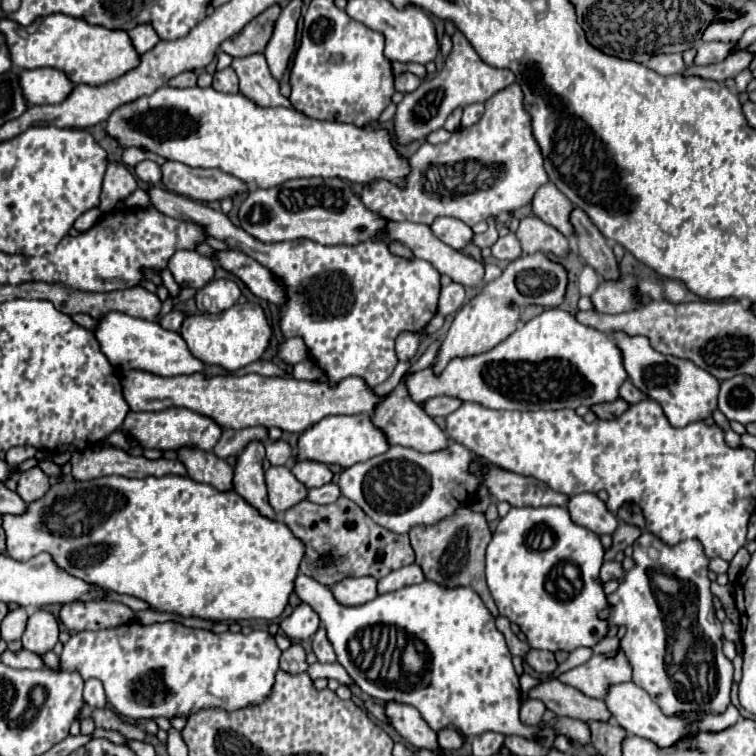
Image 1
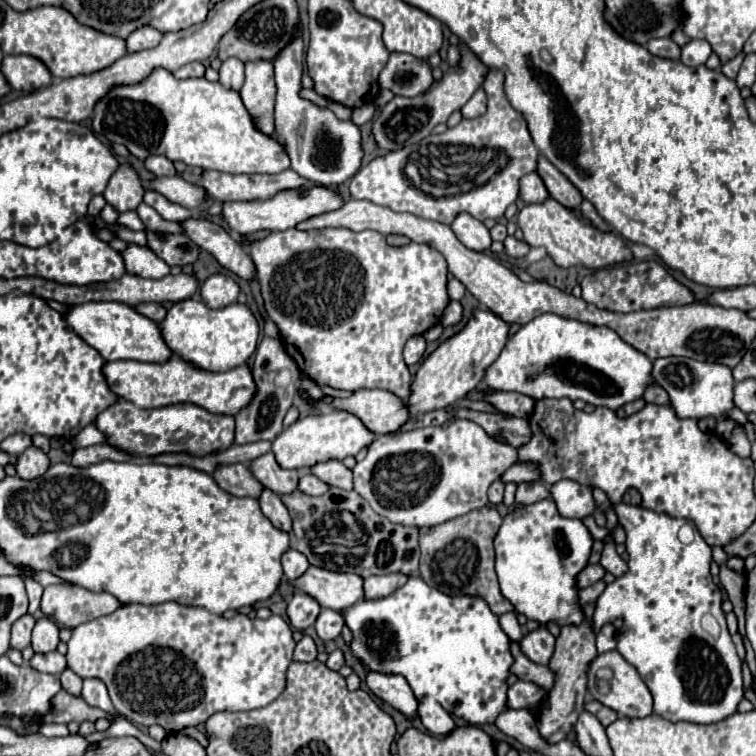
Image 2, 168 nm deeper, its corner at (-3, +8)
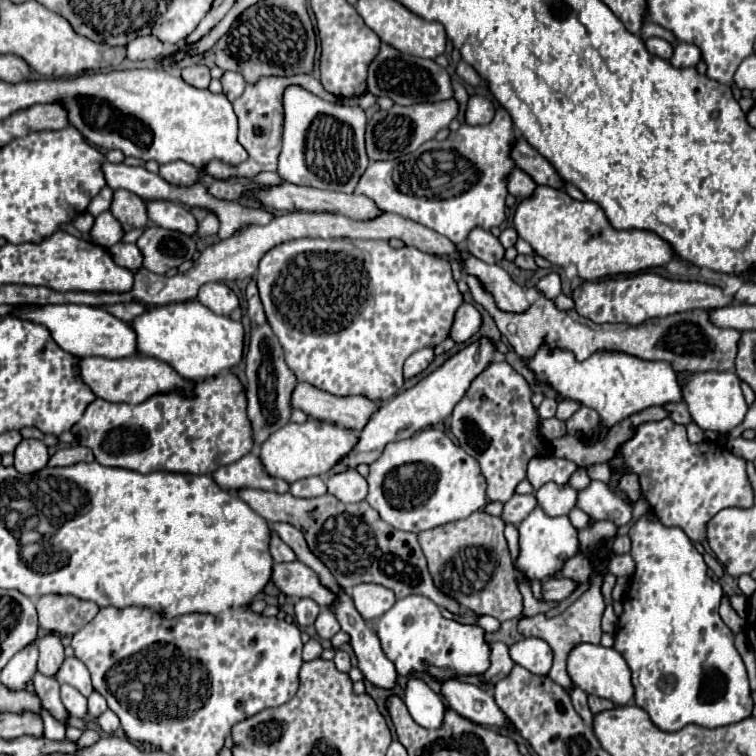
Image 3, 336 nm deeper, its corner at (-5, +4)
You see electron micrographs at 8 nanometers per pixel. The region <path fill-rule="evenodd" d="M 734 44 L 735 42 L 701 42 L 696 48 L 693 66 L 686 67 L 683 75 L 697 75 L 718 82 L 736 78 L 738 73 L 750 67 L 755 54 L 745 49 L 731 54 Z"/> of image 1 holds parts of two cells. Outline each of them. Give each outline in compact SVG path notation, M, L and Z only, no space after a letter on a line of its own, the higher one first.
M720 41L701 42L697 46L697 53L694 57L694 64L697 66L708 66L727 59L735 42L722 43Z
M739 50L734 54L729 54L727 59L719 63L713 63L708 66L689 66L686 67L683 75L697 75L704 79L713 79L713 81L726 82L729 78L736 78L738 73L750 67L755 54L751 51Z

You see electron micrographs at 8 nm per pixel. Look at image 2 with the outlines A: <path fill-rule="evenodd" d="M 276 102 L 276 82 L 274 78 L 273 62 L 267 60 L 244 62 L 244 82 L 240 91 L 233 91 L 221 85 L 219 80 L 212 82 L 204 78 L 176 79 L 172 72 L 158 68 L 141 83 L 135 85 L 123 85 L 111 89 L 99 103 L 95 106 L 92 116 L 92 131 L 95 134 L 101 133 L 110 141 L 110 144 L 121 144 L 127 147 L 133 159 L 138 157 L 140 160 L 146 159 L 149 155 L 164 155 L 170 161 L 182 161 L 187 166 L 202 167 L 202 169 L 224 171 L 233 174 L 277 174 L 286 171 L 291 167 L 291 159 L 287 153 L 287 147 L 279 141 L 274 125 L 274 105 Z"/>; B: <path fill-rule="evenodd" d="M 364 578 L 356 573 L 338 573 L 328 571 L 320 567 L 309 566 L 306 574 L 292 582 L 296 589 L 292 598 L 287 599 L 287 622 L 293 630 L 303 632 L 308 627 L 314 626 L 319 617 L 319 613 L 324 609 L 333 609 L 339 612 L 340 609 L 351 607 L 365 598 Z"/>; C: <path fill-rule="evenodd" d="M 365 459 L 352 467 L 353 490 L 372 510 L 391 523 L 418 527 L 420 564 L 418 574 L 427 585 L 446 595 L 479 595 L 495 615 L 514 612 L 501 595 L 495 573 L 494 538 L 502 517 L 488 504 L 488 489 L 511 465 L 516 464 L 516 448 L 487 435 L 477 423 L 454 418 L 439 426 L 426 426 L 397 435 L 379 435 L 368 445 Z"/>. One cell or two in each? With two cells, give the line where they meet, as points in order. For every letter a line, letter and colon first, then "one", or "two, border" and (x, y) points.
A: two, border (238, 91), (244, 107), (254, 123), (266, 134), (275, 132)
B: two, border (296, 591), (300, 589), (307, 592), (322, 607)
C: two, border (488, 504), (468, 510), (445, 522), (432, 526), (424, 525), (418, 528)

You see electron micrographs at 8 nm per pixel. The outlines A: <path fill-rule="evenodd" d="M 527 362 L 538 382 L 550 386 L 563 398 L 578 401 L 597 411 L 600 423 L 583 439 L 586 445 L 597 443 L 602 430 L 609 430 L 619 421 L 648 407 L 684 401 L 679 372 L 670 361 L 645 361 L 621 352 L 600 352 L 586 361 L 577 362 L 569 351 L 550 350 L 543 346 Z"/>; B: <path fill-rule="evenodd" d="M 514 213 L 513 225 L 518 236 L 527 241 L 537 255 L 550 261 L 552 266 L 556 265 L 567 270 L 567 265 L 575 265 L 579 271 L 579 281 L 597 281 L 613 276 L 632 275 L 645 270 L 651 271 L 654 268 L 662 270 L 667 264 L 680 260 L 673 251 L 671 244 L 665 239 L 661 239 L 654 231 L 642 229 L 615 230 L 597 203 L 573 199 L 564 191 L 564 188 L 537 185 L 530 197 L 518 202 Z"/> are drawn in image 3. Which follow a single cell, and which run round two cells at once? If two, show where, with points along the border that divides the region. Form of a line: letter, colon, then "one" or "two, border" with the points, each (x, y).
A: one
B: one

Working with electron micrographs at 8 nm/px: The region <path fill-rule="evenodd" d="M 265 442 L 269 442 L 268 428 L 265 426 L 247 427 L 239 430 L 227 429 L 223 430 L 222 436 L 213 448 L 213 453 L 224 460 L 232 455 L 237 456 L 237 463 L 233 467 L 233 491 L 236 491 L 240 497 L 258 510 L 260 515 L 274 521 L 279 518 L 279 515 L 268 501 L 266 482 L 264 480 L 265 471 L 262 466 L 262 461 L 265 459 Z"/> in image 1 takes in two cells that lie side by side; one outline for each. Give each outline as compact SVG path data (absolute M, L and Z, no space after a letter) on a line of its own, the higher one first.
M265 426L247 427L246 429L223 430L222 436L213 448L214 455L226 460L232 455L241 455L249 443L269 442L268 428Z
M257 441L249 443L242 454L237 455L237 463L233 467L233 491L258 510L260 515L274 521L279 515L268 501L262 466L264 459L265 444Z

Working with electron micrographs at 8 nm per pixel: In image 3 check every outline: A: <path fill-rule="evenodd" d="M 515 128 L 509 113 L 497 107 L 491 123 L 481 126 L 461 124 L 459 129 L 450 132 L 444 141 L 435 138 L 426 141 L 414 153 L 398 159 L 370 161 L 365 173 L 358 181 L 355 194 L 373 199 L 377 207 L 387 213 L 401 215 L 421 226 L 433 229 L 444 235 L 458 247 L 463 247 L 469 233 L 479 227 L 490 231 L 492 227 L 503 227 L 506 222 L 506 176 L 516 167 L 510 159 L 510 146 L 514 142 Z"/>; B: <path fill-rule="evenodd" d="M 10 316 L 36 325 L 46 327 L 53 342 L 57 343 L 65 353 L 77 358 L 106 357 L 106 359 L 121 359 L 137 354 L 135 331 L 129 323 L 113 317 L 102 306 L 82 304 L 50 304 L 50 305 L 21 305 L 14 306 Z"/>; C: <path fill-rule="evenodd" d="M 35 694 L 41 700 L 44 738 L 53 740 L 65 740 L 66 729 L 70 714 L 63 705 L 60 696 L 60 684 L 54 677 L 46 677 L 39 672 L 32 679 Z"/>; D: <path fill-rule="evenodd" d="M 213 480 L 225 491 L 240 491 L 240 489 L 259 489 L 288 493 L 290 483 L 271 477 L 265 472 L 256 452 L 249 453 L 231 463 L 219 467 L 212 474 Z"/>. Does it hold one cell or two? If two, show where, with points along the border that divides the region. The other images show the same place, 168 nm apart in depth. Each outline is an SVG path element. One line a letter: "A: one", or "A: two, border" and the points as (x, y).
A: one
B: one
C: two, border (42, 708), (54, 717), (66, 726)
D: one

